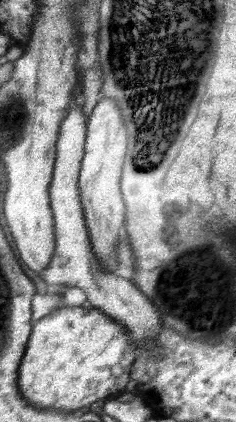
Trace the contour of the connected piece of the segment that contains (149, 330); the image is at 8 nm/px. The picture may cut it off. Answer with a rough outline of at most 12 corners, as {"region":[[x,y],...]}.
{"region":[[60,122],[50,182],[55,249],[39,275],[80,287],[86,304],[130,330],[156,359],[160,317],[88,238],[78,179],[87,122]]}

